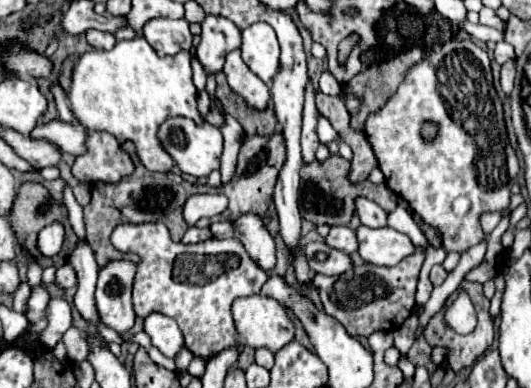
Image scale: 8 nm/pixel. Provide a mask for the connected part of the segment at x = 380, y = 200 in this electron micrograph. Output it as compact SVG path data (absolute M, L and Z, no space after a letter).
M328 157L326 161L312 161L300 169L300 215L314 225L346 225L354 215L354 197L364 195L378 203L386 213L396 209L396 195L384 185L374 185L370 181L350 183L348 179L350 163L342 157Z

